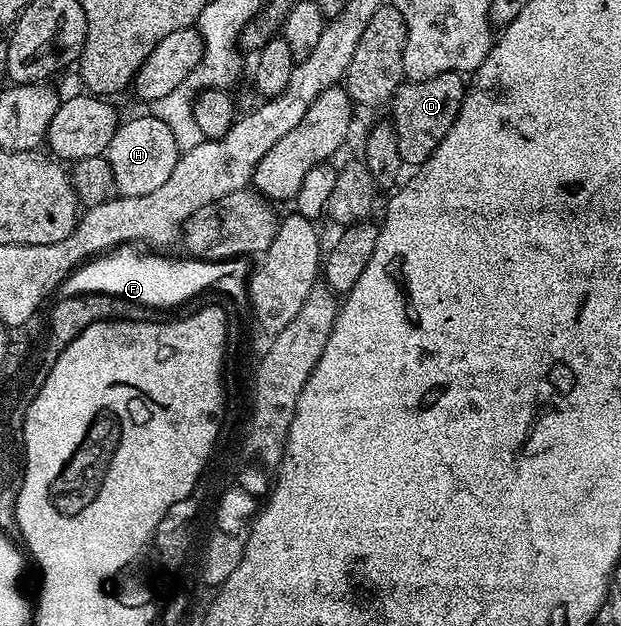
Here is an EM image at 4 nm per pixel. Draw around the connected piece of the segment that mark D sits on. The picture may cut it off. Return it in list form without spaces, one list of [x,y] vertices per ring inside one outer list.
[[[457,71],[440,73],[436,77],[428,77],[428,81],[403,82],[392,102],[389,104],[389,118],[394,124],[396,145],[400,149],[400,157],[407,168],[417,169],[444,141],[448,129],[458,116],[462,99],[466,95],[467,84],[462,83],[463,76]]]

